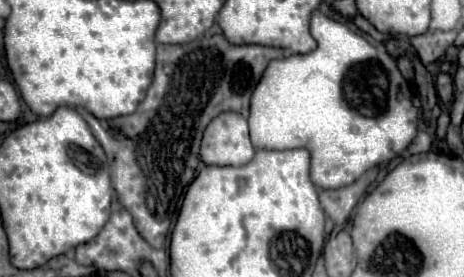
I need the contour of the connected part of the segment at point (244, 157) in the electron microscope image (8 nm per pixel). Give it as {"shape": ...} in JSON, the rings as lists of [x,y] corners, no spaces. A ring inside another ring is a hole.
{"shape":[[[221,113],[207,125],[201,143],[205,165],[245,165],[253,155],[247,119],[239,113]]]}

